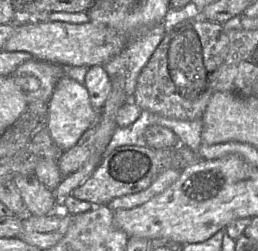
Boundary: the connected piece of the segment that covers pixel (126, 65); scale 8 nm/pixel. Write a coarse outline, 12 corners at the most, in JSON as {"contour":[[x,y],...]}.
{"contour":[[164,22],[104,65],[132,98],[138,76],[165,35]]}

